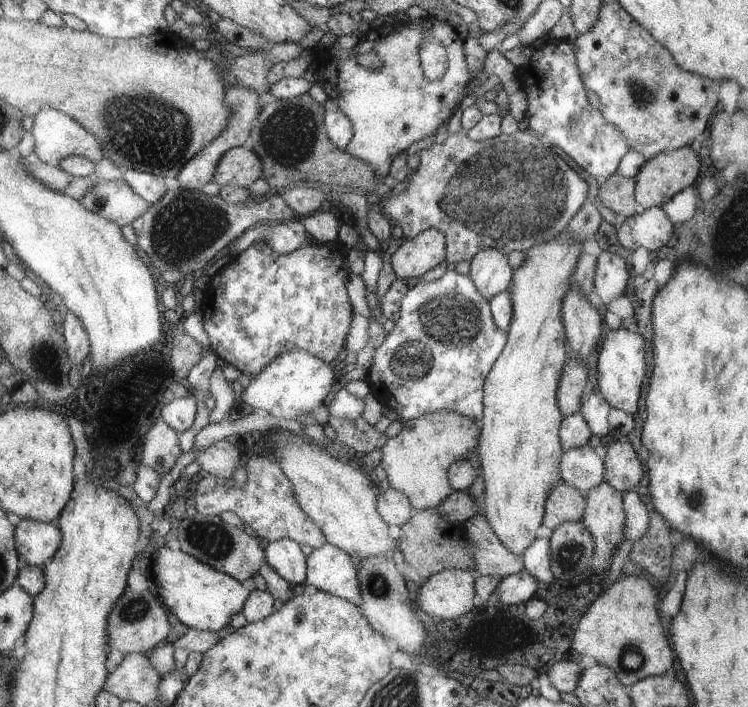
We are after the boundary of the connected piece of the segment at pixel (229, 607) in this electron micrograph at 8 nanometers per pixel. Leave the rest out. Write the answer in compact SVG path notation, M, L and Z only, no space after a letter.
M161 547L153 555L153 574L150 574L165 606L189 629L219 632L231 624L233 616L244 610L251 586L221 572L181 548Z

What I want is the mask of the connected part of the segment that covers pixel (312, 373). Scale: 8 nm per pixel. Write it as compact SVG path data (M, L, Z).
M294 349L276 356L261 374L253 378L251 384L243 388L243 406L251 407L254 412L271 414L275 418L299 421L299 418L309 415L323 424L329 424L331 414L325 402L333 392L337 376L327 361L313 356L313 353Z

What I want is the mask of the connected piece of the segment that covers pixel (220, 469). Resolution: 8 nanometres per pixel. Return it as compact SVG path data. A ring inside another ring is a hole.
M224 438L198 454L195 461L201 466L201 474L208 473L215 477L221 476L224 479L234 480L235 473L244 459L241 450L230 443L229 439Z

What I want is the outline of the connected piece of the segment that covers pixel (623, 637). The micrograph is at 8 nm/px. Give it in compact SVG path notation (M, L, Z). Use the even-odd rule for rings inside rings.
M629 575L597 595L595 604L581 620L573 648L582 656L591 656L601 665L613 668L619 680L630 688L640 680L668 673L677 660L671 640L659 618L659 592L647 578Z

